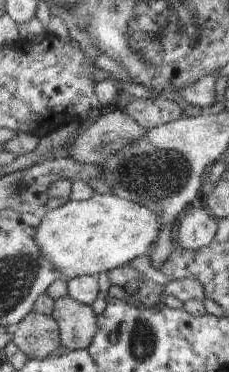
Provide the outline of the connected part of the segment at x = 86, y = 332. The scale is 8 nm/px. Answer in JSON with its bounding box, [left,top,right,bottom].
[54,295,100,349]

